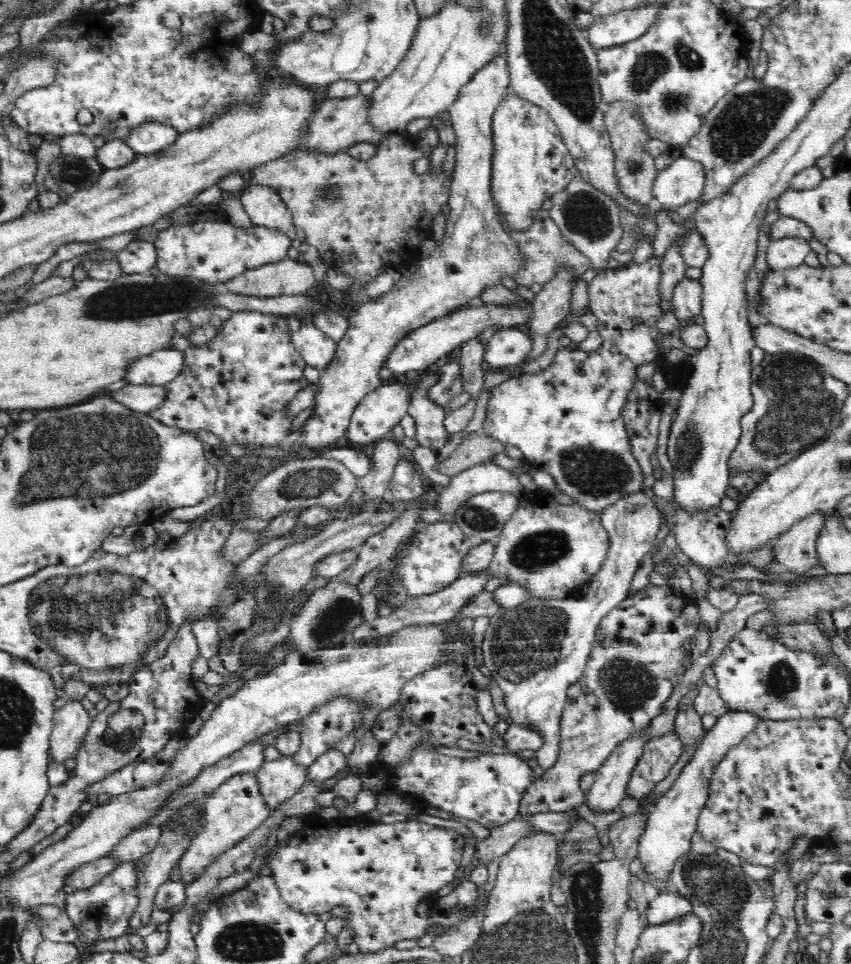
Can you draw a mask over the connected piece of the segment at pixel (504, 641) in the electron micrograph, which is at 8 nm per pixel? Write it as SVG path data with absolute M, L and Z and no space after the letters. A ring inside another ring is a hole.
M642 491L622 497L606 510L594 513L600 516L600 523L609 534L610 548L604 564L591 579L586 596L581 599L566 597L560 600L532 597L515 608L508 610L501 608L490 617L490 624L481 646L483 649L482 668L485 672L490 672L498 681L512 722L525 724L532 730L539 730L543 734L543 745L537 750L536 756L539 766L544 770L552 768L559 757L560 714L562 714L564 704L570 700L566 695L566 690L583 676L587 660L592 652L595 634L599 630L604 615L608 615L625 598L629 597L632 576L638 570L642 557L654 548L654 540L662 524L662 514L655 505L655 501Z

